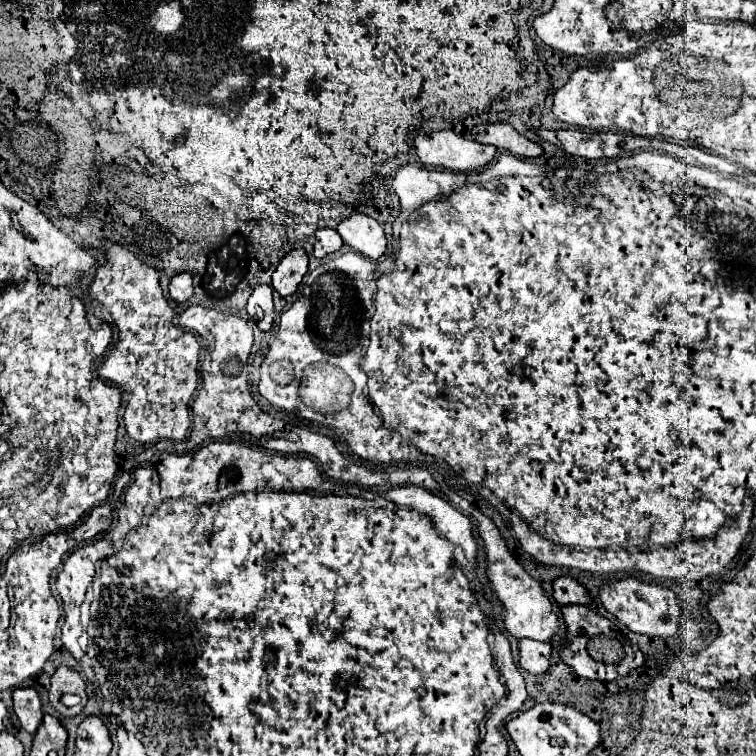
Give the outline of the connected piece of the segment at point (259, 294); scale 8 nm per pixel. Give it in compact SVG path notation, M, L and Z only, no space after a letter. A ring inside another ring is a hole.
M258 285L252 295L248 297L246 311L252 319L256 319L258 327L262 331L270 331L274 321L274 301L272 301L272 287L270 285Z

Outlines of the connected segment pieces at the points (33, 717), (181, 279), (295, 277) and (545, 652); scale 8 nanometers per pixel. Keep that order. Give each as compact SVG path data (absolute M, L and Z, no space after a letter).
M18 687L14 691L14 713L28 733L36 733L44 713L40 707L40 697L32 687Z
M178 273L172 277L168 285L168 293L174 301L182 303L192 295L192 275L190 273Z
M292 249L272 273L272 287L282 295L288 297L298 289L298 283L308 271L308 255L304 249Z
M532 639L520 641L520 665L532 675L544 675L550 671L552 645Z

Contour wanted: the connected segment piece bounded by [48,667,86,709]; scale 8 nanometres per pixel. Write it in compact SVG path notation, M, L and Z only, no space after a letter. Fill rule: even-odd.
M58 667L56 673L52 675L52 685L48 689L48 695L50 695L50 703L52 703L54 709L60 707L58 699L60 699L62 693L76 693L82 699L86 699L82 677L76 671L68 669L68 667Z

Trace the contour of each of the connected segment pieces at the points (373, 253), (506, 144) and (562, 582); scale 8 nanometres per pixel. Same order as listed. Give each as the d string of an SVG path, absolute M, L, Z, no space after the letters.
M352 213L336 227L336 231L348 247L370 259L380 259L386 251L386 237L382 225L364 213Z
M480 123L472 127L472 137L478 143L494 145L500 151L508 151L520 157L540 157L542 147L526 137L522 137L512 125L506 123Z
M558 577L554 581L554 599L560 605L590 605L592 601L588 589L570 577Z

